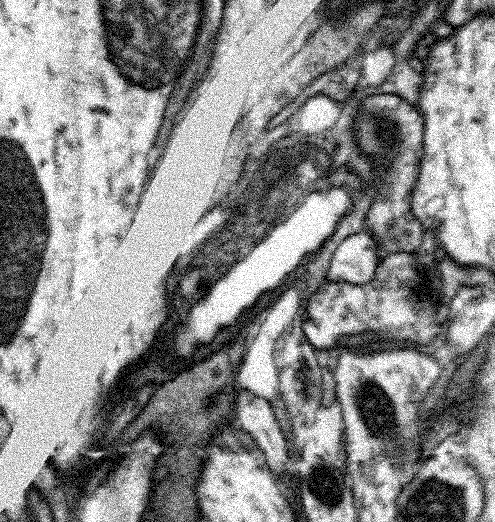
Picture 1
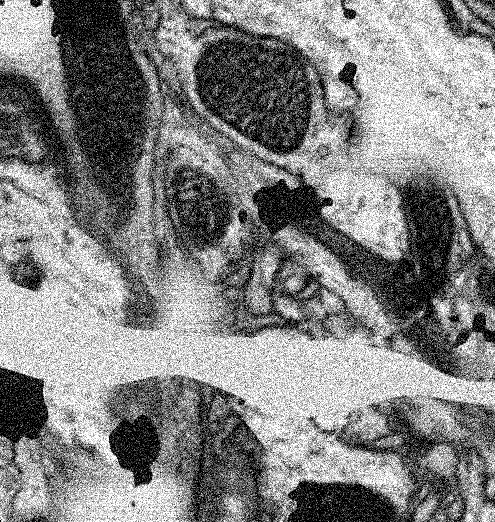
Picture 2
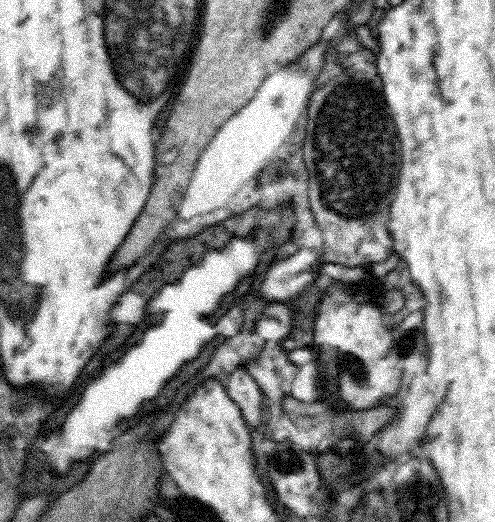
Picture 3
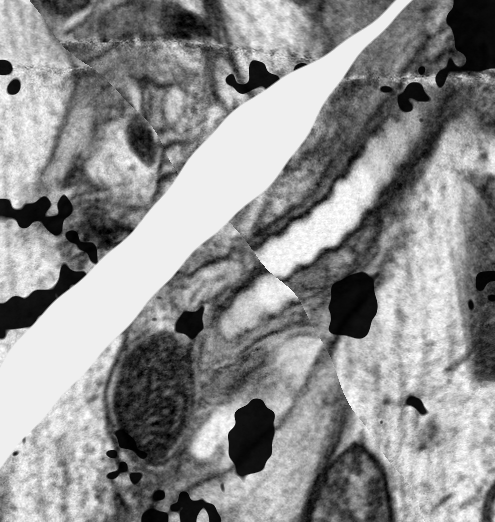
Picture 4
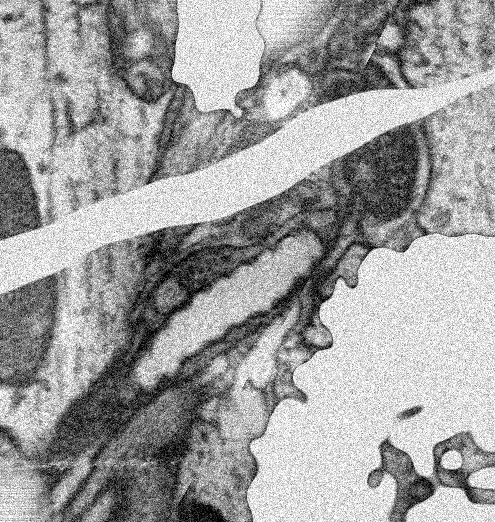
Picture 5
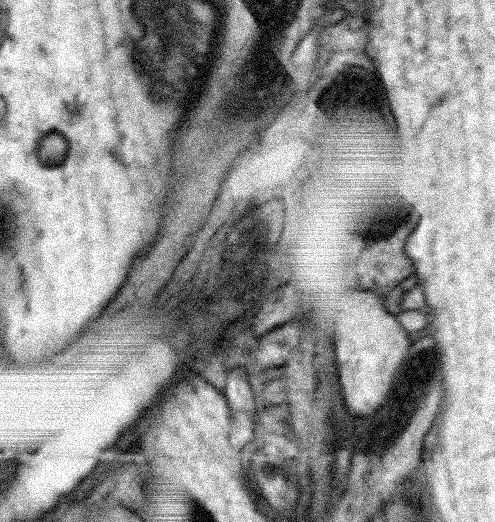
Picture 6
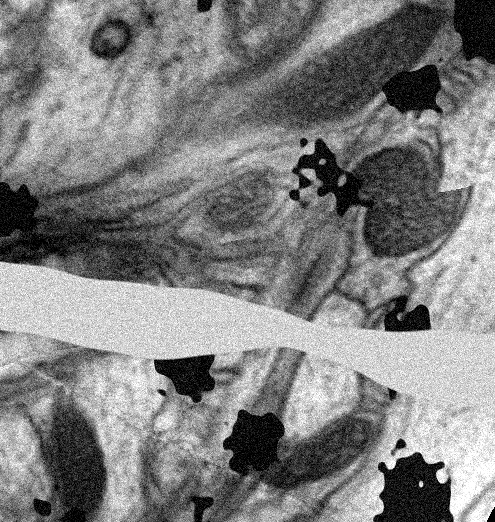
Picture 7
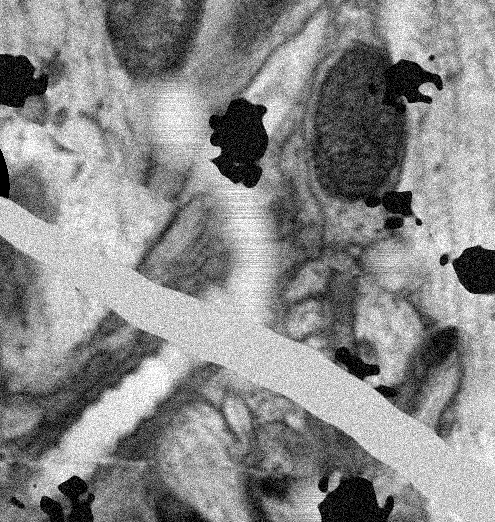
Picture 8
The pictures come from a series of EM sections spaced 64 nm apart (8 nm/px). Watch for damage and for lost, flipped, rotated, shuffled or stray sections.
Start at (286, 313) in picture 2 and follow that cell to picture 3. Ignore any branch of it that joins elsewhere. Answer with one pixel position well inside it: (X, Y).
(244, 390)

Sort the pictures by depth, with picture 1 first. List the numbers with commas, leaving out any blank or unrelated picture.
1, 5, 4, 3, 8, 6, 7, 2

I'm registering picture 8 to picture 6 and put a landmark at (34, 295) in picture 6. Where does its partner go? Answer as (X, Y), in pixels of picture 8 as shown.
(30, 311)

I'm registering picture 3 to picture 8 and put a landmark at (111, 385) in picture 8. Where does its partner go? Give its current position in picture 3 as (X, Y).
(115, 361)

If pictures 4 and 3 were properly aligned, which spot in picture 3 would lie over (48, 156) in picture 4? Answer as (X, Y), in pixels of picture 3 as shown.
(433, 358)

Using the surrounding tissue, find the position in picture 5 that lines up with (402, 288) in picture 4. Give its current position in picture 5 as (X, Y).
(107, 281)

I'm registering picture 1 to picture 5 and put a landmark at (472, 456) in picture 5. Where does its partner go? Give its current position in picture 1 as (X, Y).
(472, 454)

